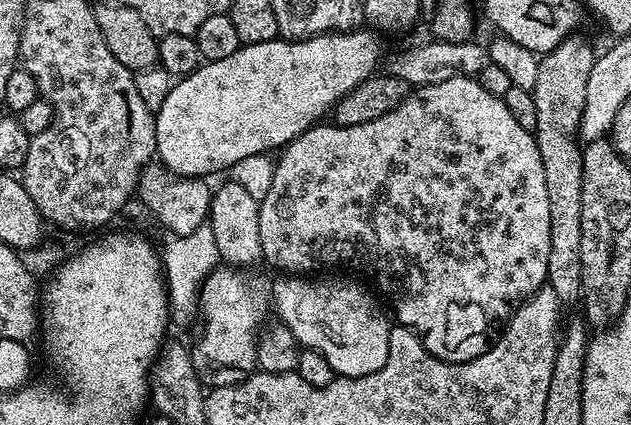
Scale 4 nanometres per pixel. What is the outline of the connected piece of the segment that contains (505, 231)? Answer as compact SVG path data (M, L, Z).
M472 76L415 87L398 108L386 112L386 116L378 116L378 120L370 120L370 124L324 125L311 126L299 134L279 151L280 159L275 159L270 190L259 201L258 232L263 261L273 262L280 270L292 270L288 272L316 272L312 270L324 265L349 266L365 274L392 301L391 313L394 318L396 313L395 321L414 331L422 345L436 358L444 362L468 362L485 354L516 309L548 281L550 199L546 196L546 172L542 168L535 133L522 128L522 124L514 120L510 108L506 108L504 99L486 92L480 81Z

